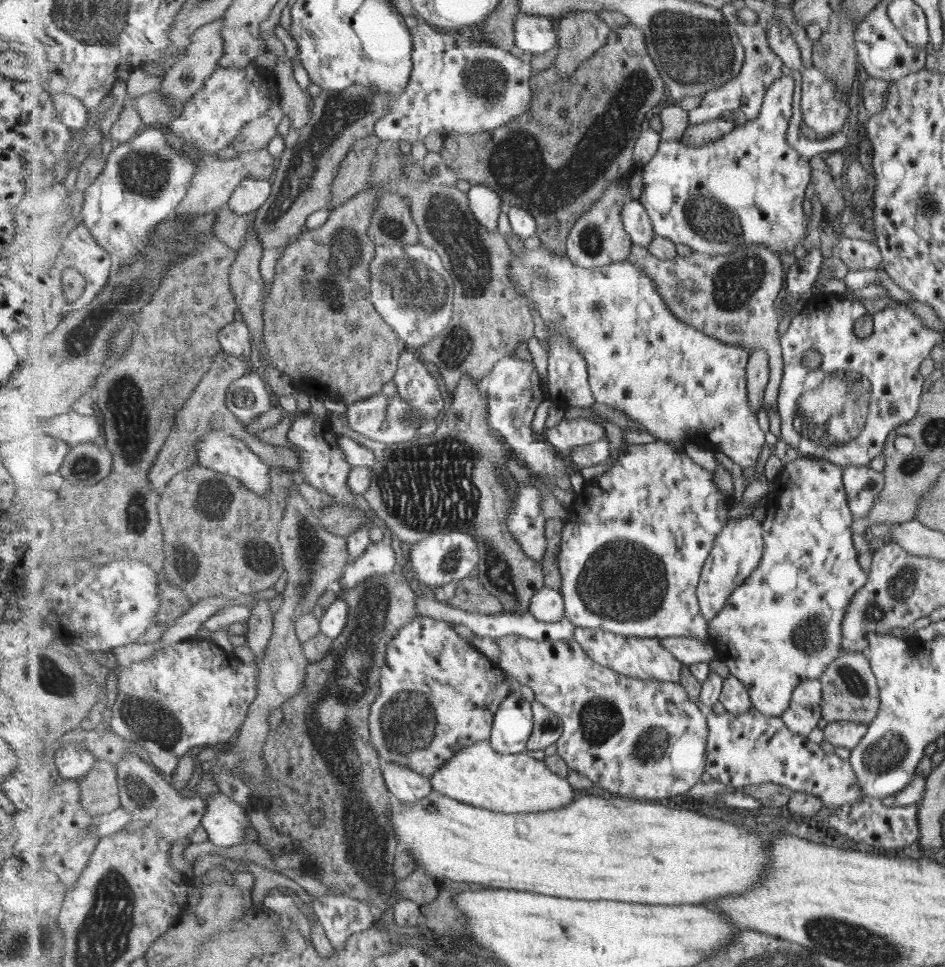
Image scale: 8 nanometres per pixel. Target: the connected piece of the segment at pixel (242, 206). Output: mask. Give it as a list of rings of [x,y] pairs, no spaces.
[[[247,177],[235,190],[229,208],[238,215],[245,216],[258,211],[272,196],[272,184],[265,180],[257,180],[256,177]]]

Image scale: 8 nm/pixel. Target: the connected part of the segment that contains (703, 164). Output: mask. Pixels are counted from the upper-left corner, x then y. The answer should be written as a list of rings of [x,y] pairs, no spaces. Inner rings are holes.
[[[783,77],[777,79],[769,88],[764,101],[764,106],[760,115],[753,121],[747,121],[744,125],[738,126],[736,130],[727,134],[724,138],[712,141],[703,147],[685,147],[681,140],[677,141],[661,141],[660,149],[649,163],[642,166],[641,187],[643,188],[640,201],[648,210],[649,216],[653,221],[653,228],[656,235],[671,240],[674,244],[687,245],[693,253],[706,254],[709,257],[724,256],[725,254],[733,254],[739,252],[740,248],[744,248],[749,244],[766,244],[772,250],[778,252],[793,251],[799,254],[801,243],[807,236],[807,229],[811,218],[809,218],[809,210],[803,212],[803,198],[805,198],[805,190],[807,184],[812,183],[812,167],[809,166],[809,159],[794,150],[788,144],[786,135],[788,134],[789,124],[793,116],[794,95],[796,92],[796,80],[793,77]]]

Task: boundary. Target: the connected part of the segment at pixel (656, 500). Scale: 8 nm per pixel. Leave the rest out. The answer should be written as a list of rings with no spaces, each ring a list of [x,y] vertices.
[[[654,441],[645,444],[629,445],[627,451],[621,454],[615,462],[601,475],[585,481],[582,491],[574,502],[567,523],[561,532],[558,566],[561,574],[562,588],[560,593],[565,601],[566,618],[575,626],[581,628],[603,629],[627,637],[657,637],[672,636],[695,637],[702,642],[709,642],[708,620],[700,608],[698,590],[702,578],[702,570],[712,553],[717,537],[722,530],[732,522],[729,520],[729,508],[735,503],[731,496],[725,496],[715,484],[713,472],[705,469],[693,460],[684,450],[670,446],[665,441]]]

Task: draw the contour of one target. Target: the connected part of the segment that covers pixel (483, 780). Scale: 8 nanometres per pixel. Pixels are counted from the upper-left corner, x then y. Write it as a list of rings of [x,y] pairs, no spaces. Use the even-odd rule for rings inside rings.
[[[491,740],[477,742],[455,754],[431,776],[431,784],[449,798],[505,814],[561,810],[575,800],[575,788],[552,772],[544,760],[531,758],[525,752],[503,754],[493,748]]]

